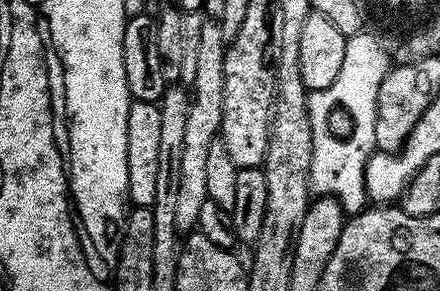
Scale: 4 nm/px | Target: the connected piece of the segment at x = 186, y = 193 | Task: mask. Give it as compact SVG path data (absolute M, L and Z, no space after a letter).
M204 20L194 81L190 86L192 102L190 103L190 115L186 119L186 135L182 150L182 179L178 179L176 228L180 231L196 229L198 214L202 212L202 203L209 200L206 191L206 159L210 155L210 143L214 143L220 135L222 91L226 88L225 48L226 42L220 30L219 20Z

